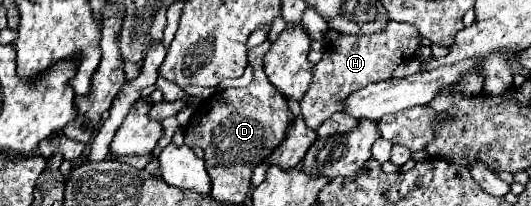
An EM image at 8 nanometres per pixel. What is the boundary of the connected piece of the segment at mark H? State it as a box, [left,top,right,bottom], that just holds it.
[301,21,419,131]

